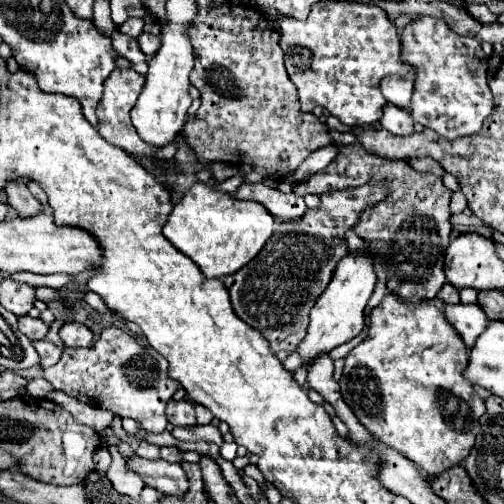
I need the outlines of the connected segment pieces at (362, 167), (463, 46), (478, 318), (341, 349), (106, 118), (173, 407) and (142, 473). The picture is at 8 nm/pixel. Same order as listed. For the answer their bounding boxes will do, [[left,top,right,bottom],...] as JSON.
[[294,143,452,301],[400,17,492,139],[444,303,488,349],[330,329,366,361],[96,69,176,161],[166,401,194,425],[126,455,188,497]]

